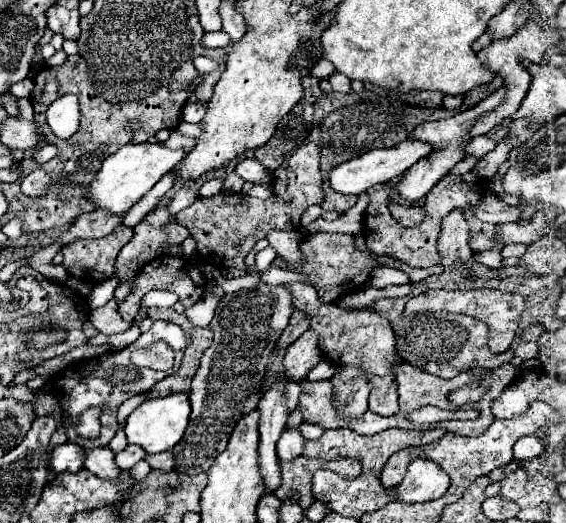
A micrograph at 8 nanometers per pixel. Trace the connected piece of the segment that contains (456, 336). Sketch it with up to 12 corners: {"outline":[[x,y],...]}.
{"outline":[[409,297],[371,303],[405,363],[443,379],[515,357],[487,347],[487,327],[459,313],[405,315]]}

